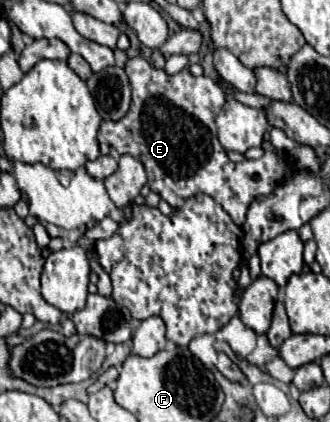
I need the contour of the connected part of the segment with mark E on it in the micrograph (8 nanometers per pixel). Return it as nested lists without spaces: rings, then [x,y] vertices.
[[[142,56],[128,60],[124,70],[132,88],[130,110],[118,122],[104,120],[100,134],[120,156],[130,154],[144,164],[150,190],[158,192],[172,208],[182,208],[190,196],[206,194],[230,214],[234,224],[242,226],[248,204],[256,196],[270,194],[290,176],[292,166],[270,142],[264,142],[266,152],[262,158],[238,164],[230,162],[226,150],[216,138],[214,124],[216,112],[224,106],[226,96],[212,78],[194,78],[186,68],[170,76],[164,70],[154,68]]]

